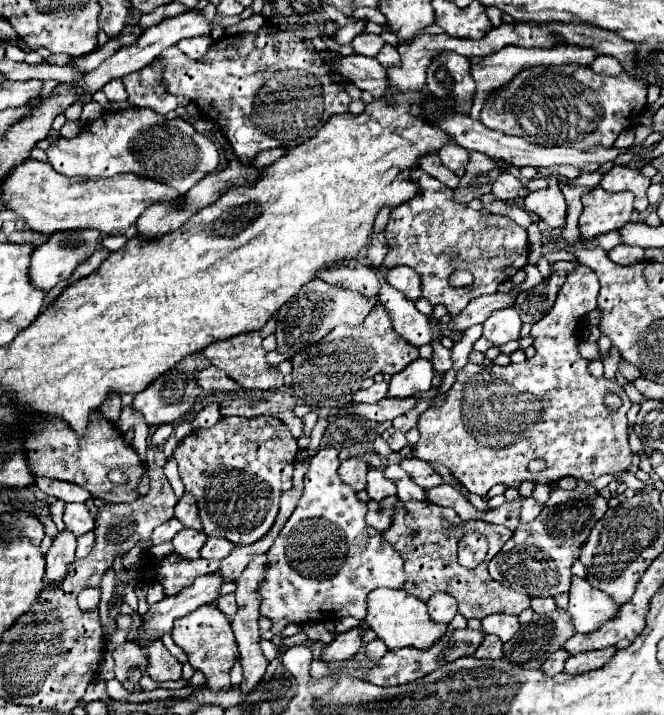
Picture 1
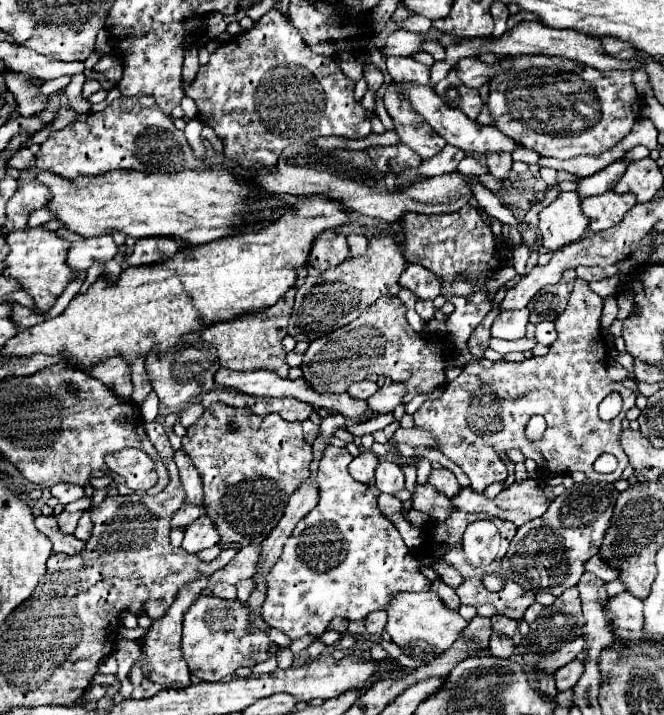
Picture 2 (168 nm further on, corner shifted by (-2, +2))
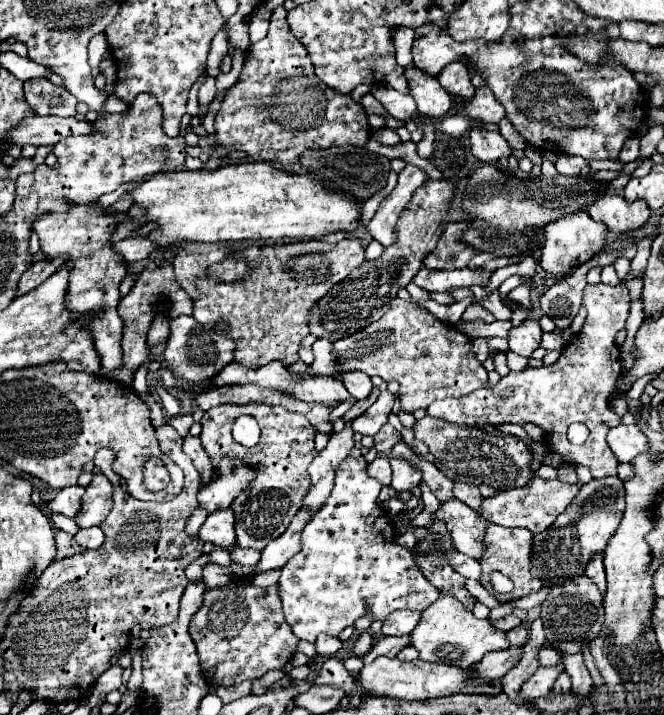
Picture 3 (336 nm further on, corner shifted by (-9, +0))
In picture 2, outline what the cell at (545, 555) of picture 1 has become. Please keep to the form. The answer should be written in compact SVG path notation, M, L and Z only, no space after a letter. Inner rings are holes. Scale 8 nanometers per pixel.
M585 480L575 484L575 488L565 490L551 502L543 516L517 528L509 550L501 560L501 576L511 578L535 594L549 592L553 596L561 596L567 588L579 582L585 572L583 564L599 552L615 500L617 490L609 482Z

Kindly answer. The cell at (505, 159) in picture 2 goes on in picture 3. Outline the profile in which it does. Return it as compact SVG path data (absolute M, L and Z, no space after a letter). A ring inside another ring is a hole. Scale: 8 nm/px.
M472 120L470 128L470 150L480 162L498 162L510 156L510 146L500 132L484 130L482 120Z

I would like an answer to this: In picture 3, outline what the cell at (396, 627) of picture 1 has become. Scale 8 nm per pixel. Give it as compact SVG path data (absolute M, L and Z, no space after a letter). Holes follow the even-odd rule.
M442 594L434 604L422 612L420 624L410 634L412 646L420 652L420 658L426 662L454 664L458 668L470 668L484 658L486 652L506 650L510 642L502 630L496 630L490 620L478 620L470 610L466 610L454 596Z

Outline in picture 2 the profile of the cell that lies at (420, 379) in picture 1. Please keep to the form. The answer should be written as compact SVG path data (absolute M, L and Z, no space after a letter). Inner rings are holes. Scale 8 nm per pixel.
M391 382L379 388L379 392L369 400L369 408L375 416L385 414L395 410L395 406L403 400L403 396L407 394L407 384L401 382Z

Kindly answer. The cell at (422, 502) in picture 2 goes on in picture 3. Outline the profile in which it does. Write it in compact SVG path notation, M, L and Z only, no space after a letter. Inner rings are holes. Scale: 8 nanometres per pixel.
M456 498L444 502L436 516L444 520L448 530L452 532L456 550L480 562L486 550L482 544L482 536L486 536L488 520L482 520L480 512L474 512L470 506Z

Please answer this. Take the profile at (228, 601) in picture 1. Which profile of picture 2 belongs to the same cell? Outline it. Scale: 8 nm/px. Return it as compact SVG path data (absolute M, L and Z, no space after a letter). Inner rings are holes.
M217 584L217 586L213 588L213 596L225 598L225 600L237 600L237 596L235 596L235 586L231 586L231 584Z

